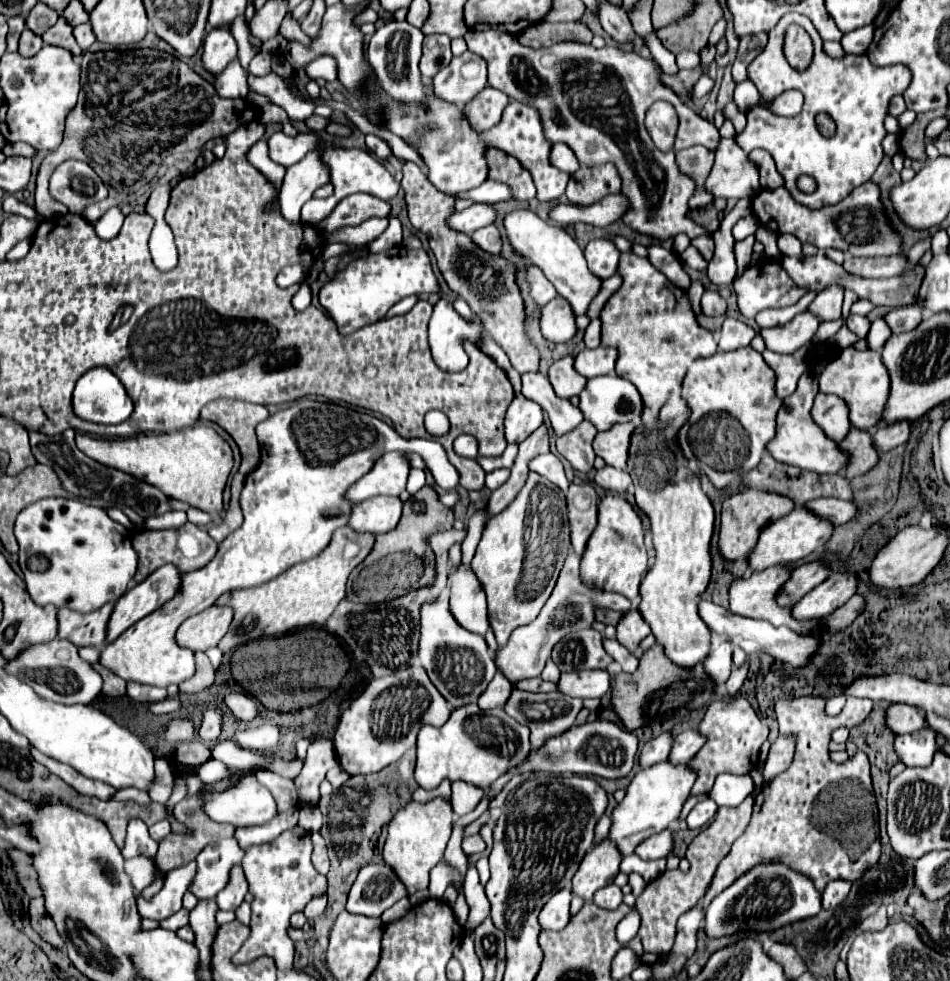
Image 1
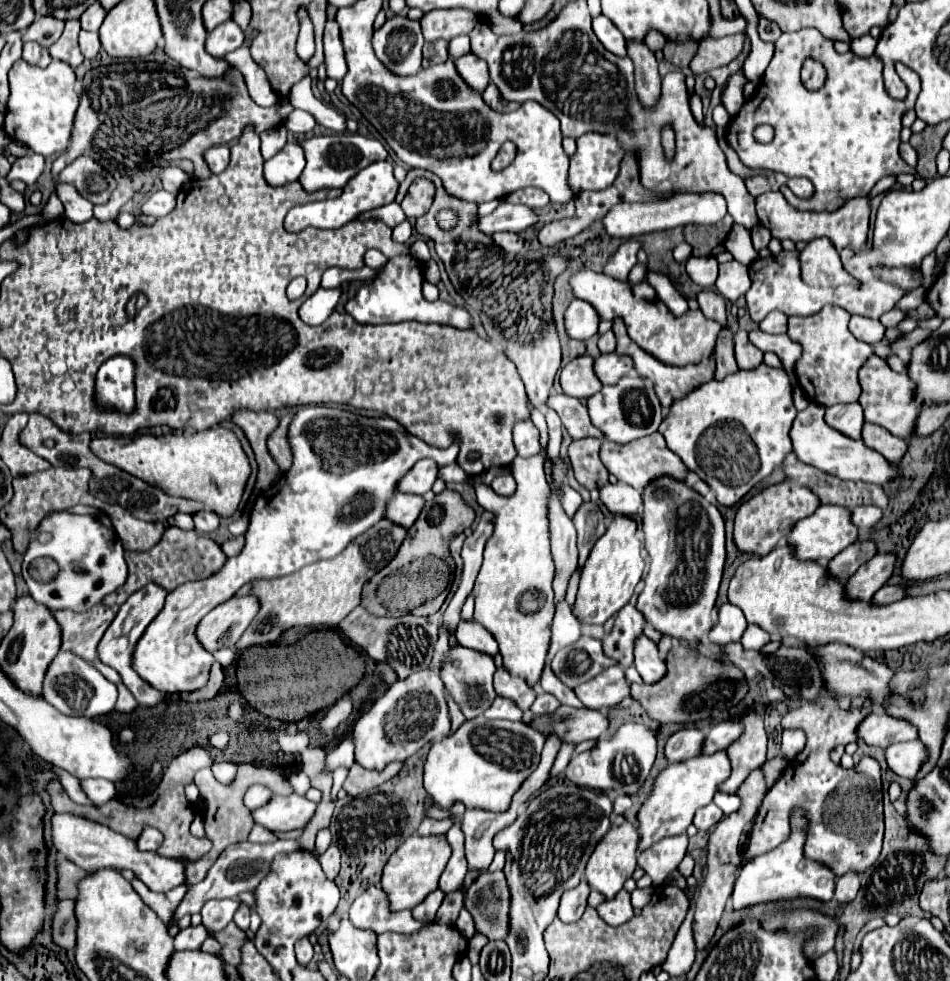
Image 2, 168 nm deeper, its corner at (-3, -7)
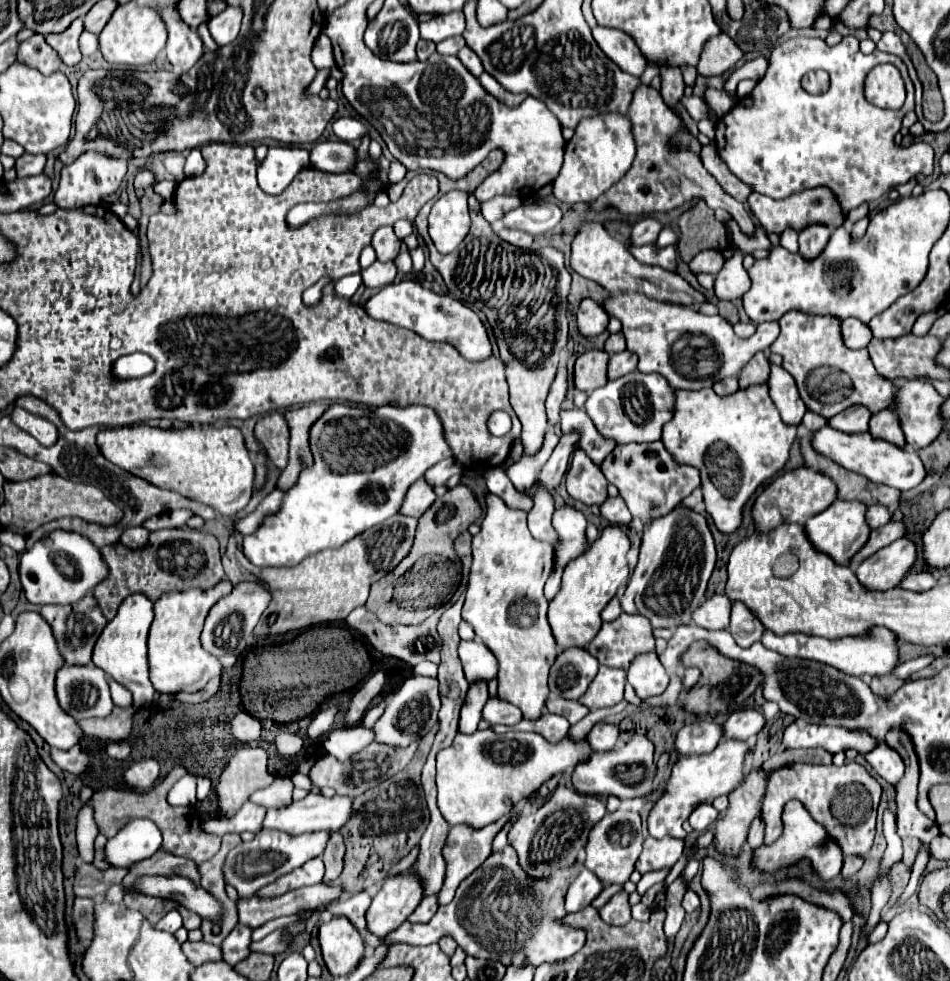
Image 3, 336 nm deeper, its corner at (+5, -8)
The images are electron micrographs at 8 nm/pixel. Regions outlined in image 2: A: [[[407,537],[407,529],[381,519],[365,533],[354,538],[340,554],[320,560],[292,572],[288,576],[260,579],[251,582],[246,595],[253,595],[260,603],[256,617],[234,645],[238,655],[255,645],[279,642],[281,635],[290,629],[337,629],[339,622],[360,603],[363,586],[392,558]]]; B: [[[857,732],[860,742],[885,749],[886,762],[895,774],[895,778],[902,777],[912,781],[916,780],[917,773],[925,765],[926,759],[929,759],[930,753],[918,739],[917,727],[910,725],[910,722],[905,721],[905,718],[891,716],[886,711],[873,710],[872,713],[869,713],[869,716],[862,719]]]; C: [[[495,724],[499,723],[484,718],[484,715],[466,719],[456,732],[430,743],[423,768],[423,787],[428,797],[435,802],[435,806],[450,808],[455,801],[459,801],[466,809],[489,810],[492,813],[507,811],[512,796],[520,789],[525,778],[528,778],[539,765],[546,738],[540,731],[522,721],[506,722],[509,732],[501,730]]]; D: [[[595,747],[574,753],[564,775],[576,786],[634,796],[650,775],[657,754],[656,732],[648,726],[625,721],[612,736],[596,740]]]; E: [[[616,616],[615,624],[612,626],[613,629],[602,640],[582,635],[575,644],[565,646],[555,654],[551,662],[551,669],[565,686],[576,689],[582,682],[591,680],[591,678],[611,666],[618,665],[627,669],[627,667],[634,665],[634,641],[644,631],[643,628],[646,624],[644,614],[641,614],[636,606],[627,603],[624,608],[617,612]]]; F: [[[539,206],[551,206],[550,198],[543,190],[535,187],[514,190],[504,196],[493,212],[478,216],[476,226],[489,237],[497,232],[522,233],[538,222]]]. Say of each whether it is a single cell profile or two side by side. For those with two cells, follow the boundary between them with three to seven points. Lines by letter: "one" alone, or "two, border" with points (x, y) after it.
A: one
B: two, border (918, 739), (896, 741), (885, 749)
C: one
D: one
E: two, border (602, 640), (601, 645), (604, 652), (618, 664)
F: two, border (503, 201), (526, 205), (536, 212)

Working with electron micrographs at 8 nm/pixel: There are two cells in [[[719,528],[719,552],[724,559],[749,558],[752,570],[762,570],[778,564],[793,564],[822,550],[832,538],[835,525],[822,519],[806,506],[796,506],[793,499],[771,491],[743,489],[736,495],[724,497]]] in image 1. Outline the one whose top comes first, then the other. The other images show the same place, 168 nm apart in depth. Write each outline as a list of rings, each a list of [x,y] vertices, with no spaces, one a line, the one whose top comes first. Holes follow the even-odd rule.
[[[754,488],[743,489],[736,495],[724,497],[726,501],[719,505],[722,511],[721,524],[719,528],[719,552],[724,559],[736,560],[750,556],[756,542],[758,542],[761,531],[769,526],[769,523],[781,519],[790,514],[796,506],[793,499],[771,491],[761,491]]]
[[[804,505],[797,506],[790,514],[769,523],[769,526],[761,531],[756,547],[748,557],[749,566],[752,570],[762,570],[773,565],[797,563],[810,553],[822,550],[832,538],[834,530],[835,525],[829,519],[822,519]]]

